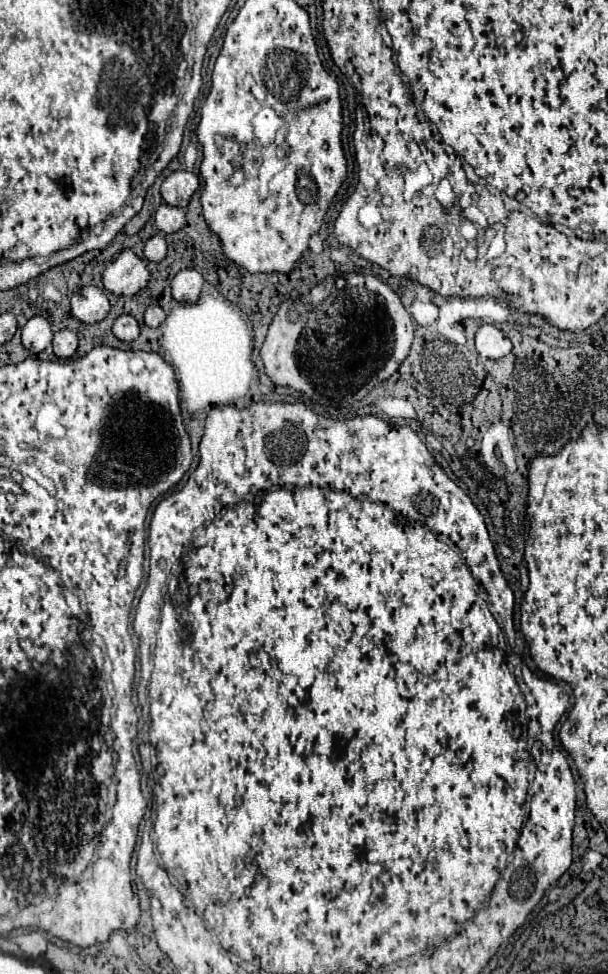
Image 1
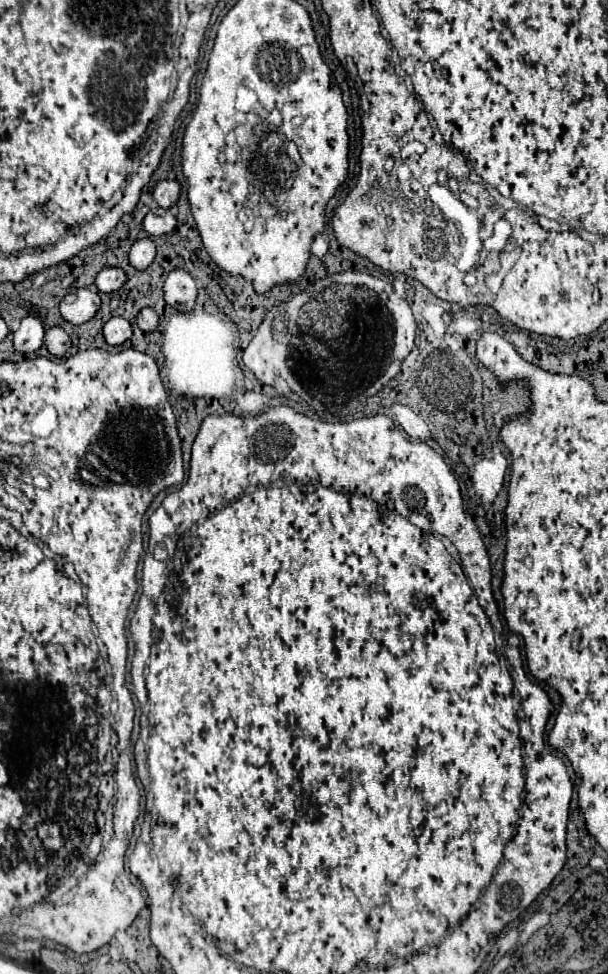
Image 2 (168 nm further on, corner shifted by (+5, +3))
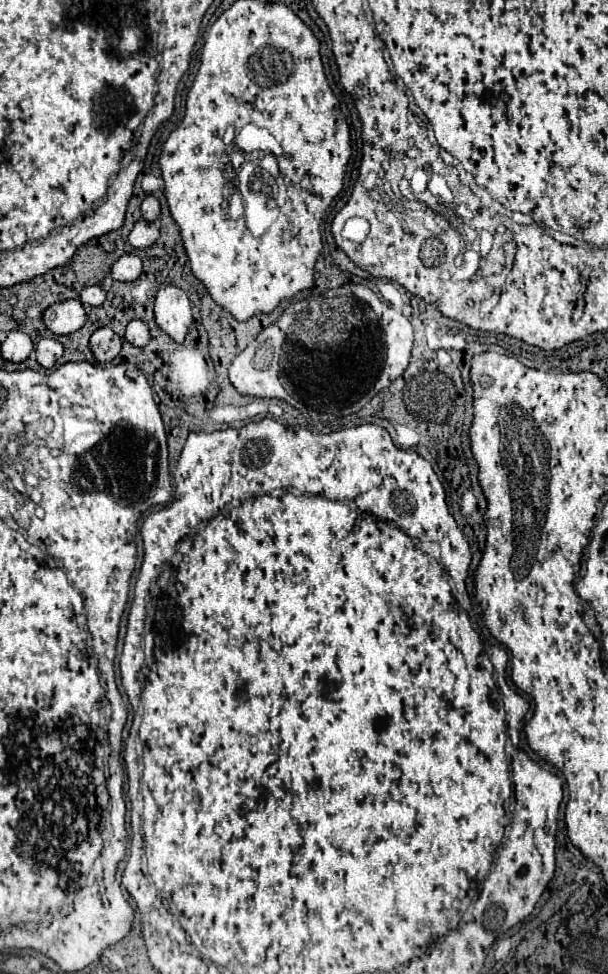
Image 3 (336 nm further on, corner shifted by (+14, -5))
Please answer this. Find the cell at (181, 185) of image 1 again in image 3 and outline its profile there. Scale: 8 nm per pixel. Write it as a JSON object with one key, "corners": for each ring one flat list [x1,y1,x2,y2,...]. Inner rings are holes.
{"corners":[[147,195,141,203,141,215,145,221,155,221,159,217,159,201,153,195]]}

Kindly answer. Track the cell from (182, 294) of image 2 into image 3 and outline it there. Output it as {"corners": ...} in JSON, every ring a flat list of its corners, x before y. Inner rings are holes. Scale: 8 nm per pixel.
{"corners":[[175,285,161,287,155,297,155,323,177,343,185,341,185,333,193,323,191,303,183,289]]}

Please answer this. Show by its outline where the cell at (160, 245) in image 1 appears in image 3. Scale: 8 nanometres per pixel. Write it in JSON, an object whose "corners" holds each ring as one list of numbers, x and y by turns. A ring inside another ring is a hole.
{"corners":[[123,255,111,267,111,277,115,281,135,281,141,275,141,259,137,255]]}

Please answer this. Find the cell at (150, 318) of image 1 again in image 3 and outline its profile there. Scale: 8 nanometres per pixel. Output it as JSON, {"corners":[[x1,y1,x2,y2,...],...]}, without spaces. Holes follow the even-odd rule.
{"corners":[[131,321,125,329,125,341,129,341,133,347,145,347,149,343,149,327,145,321]]}

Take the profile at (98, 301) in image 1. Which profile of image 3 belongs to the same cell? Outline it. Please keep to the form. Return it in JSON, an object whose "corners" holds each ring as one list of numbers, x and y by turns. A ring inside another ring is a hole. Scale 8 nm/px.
{"corners":[[79,299,55,303,43,311,43,323,55,335,69,335,83,327,85,311]]}

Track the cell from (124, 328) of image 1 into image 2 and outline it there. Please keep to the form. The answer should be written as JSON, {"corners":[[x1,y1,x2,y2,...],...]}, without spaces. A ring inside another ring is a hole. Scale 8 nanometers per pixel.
{"corners":[[112,317,104,325,104,339,108,345,122,345,132,337,132,325,124,317]]}

